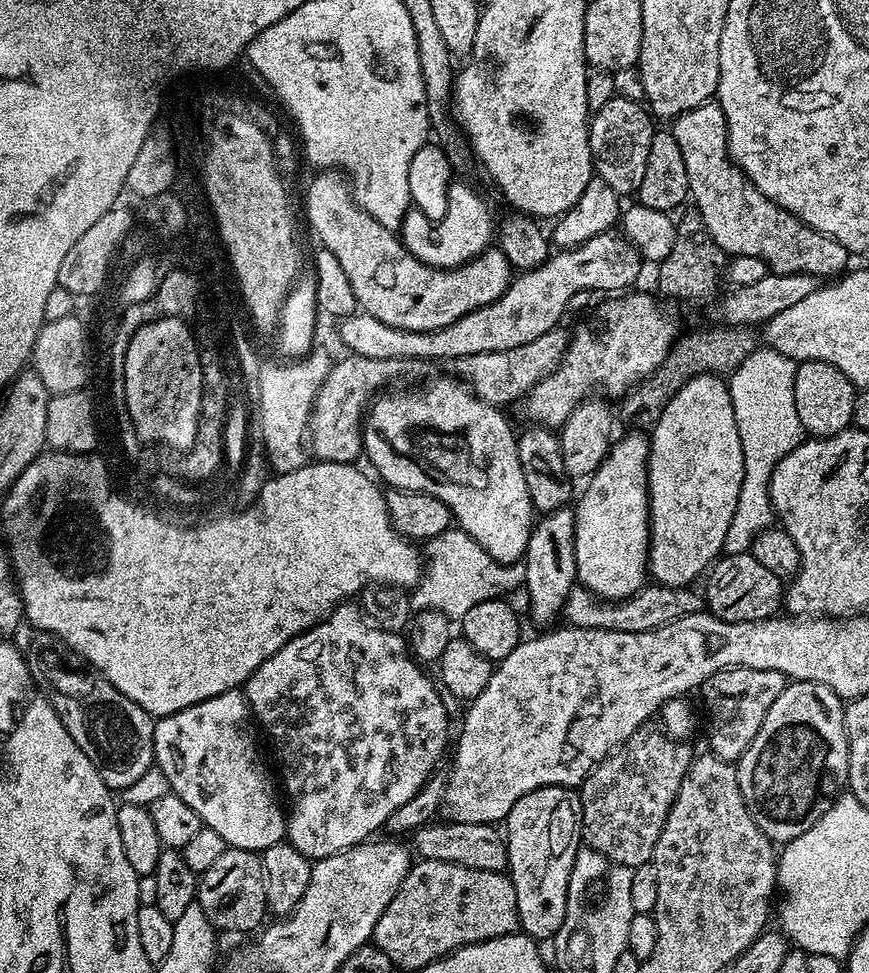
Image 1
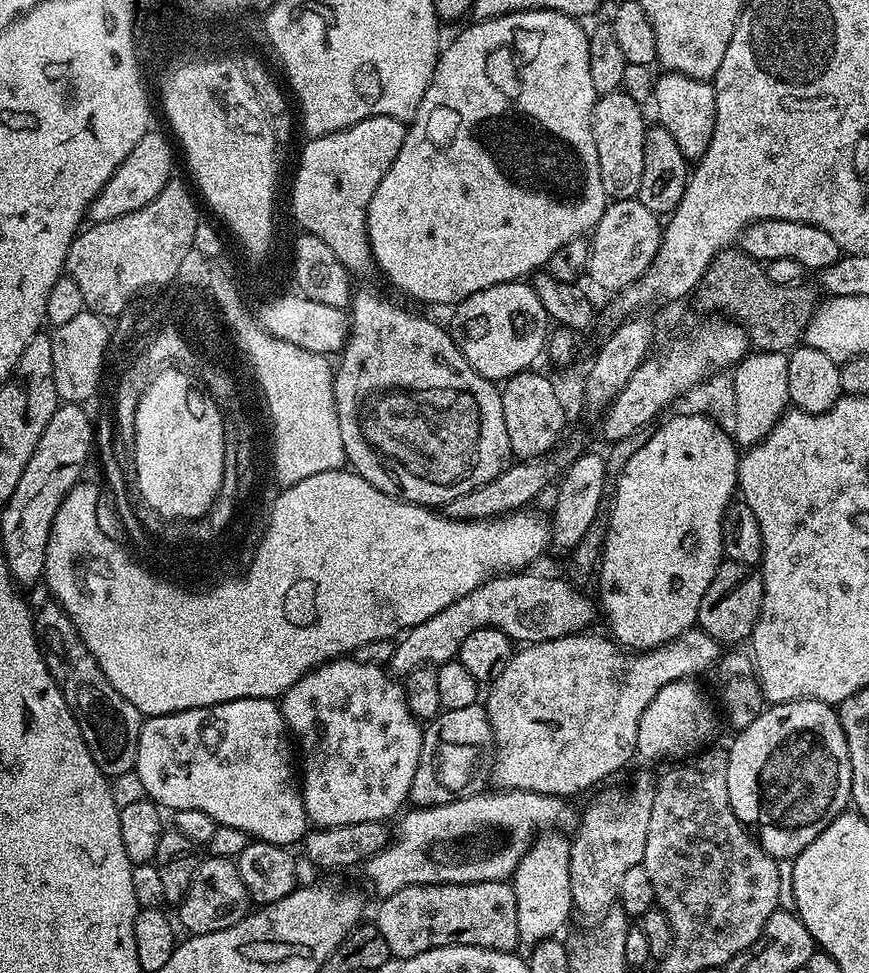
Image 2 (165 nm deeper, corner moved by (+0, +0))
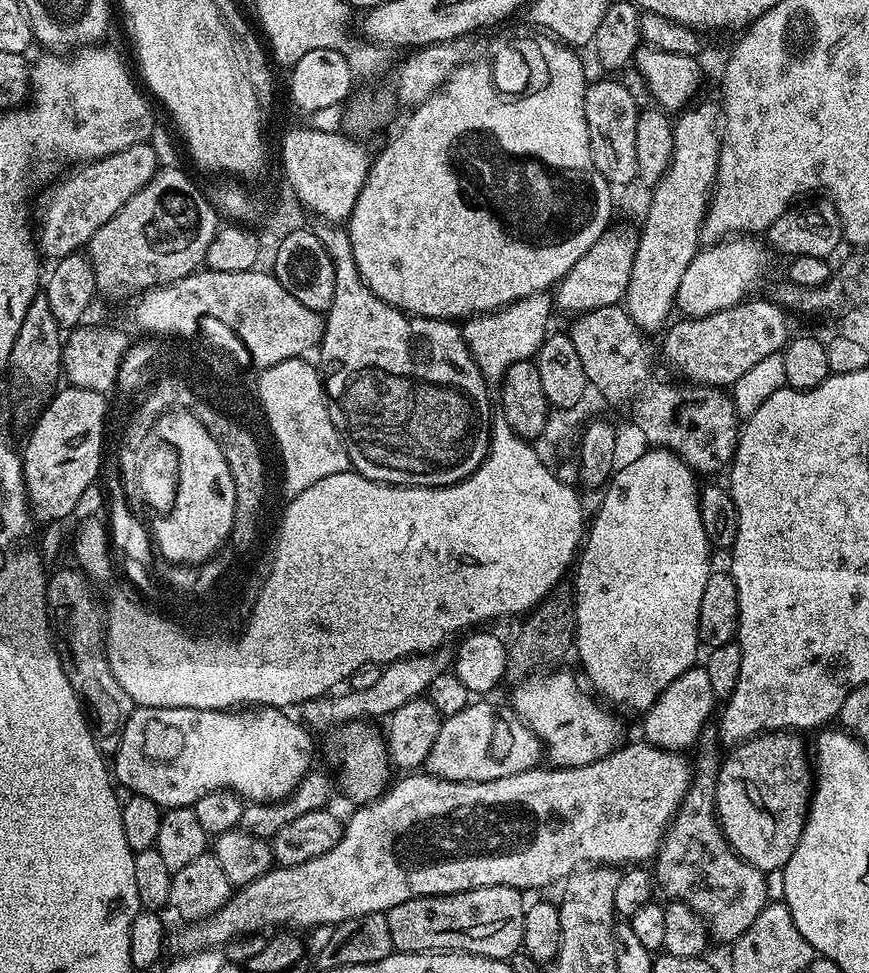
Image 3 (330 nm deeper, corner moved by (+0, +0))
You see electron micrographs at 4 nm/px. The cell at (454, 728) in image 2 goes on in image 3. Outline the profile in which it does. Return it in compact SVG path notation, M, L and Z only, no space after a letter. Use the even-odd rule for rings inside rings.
M470 702L466 710L458 710L458 714L441 719L438 738L434 740L434 747L428 755L426 772L429 776L450 782L490 782L498 778L510 778L510 774L522 774L537 767L541 763L540 756L542 760L542 745L539 738L511 706L504 705L503 708L500 704Z

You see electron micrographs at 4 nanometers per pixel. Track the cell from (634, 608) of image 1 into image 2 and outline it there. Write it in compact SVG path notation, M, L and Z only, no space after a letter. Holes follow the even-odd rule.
M520 571L493 575L474 590L470 590L470 594L466 594L455 600L450 606L446 606L446 610L434 614L434 618L426 618L426 622L407 629L399 637L393 652L393 658L390 661L391 671L393 673L400 672L396 674L407 674L413 672L418 666L439 666L445 664L447 660L455 660L460 655L462 642L466 642L466 637L469 634L474 634L474 630L479 628L497 628L505 632L513 642L523 642L525 645L541 644L547 640L575 636L591 629L588 627L595 622L596 612L598 616L598 604L593 597L592 601L586 593L579 592L574 585L567 584L564 580L555 580L552 576L535 576L532 572Z

